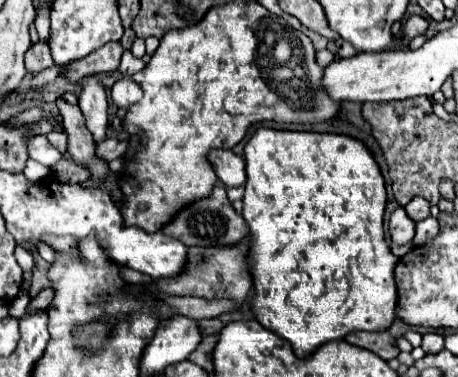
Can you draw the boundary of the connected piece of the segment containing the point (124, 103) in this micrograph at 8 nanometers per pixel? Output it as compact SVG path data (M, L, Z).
M129 76L121 78L115 82L113 90L111 90L111 98L119 108L129 108L135 102L139 102L143 96L143 90L139 88L137 82L133 82Z

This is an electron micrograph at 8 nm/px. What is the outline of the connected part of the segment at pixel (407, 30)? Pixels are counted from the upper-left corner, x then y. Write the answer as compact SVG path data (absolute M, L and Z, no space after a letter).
M407 18L405 26L403 26L403 42L401 42L401 46L407 48L409 42L411 42L415 36L425 34L425 30L427 30L427 20L425 20L425 18Z

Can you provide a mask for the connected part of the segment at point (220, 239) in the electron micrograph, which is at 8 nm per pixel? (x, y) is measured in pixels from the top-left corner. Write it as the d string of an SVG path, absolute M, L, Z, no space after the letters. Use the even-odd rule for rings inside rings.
M215 186L209 198L183 208L173 218L173 222L169 222L163 228L163 232L181 240L185 246L235 246L245 240L247 226L245 220L239 214L235 214L231 202L227 200L227 190L223 186Z

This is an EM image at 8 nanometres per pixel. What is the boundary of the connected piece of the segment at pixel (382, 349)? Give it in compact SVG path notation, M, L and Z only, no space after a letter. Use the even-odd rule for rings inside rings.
M351 332L345 340L353 346L375 352L383 360L393 360L401 352L397 348L397 340L389 332Z

